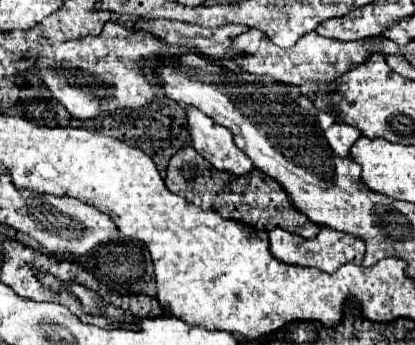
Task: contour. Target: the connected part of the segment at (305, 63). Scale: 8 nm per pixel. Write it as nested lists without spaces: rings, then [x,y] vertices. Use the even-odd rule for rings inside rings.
[[[256,28],[236,36],[234,50],[240,52],[236,62],[242,70],[256,74],[256,76],[272,76],[274,80],[292,82],[292,84],[304,84],[306,80],[332,82],[340,74],[344,74],[348,68],[364,62],[372,52],[378,52],[378,48],[374,48],[374,38],[342,42],[342,40],[322,38],[318,32],[304,34],[292,48],[280,48],[280,46],[272,44],[272,40],[268,40],[268,36],[264,36]]]

